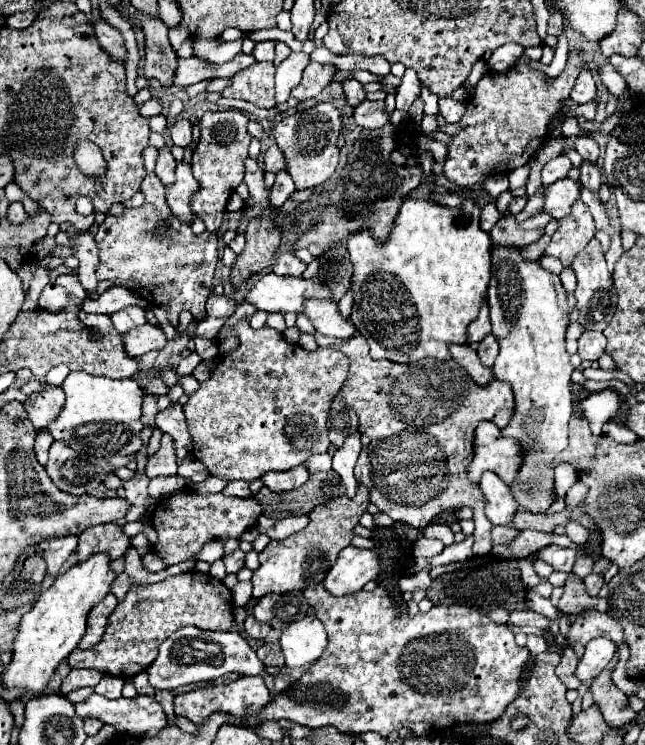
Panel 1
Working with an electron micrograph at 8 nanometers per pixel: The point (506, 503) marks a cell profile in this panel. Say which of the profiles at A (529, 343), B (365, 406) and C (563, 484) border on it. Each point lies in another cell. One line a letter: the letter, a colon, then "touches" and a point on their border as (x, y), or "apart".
A: touches (513, 496)
B: touches (484, 504)
C: apart

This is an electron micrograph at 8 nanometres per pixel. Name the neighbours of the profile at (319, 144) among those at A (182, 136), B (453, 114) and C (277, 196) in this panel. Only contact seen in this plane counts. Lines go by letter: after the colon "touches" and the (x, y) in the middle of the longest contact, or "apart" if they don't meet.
A: apart
B: apart
C: touches (291, 178)

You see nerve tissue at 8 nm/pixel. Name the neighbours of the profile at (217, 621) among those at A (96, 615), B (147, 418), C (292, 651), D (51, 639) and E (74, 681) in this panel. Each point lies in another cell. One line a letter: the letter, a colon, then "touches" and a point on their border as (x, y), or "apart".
A: touches (102, 632)
B: apart
C: apart
D: touches (72, 651)
E: touches (89, 669)

